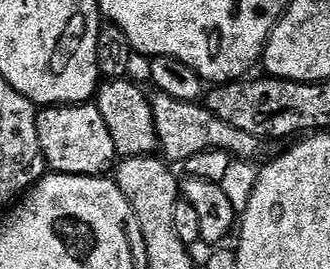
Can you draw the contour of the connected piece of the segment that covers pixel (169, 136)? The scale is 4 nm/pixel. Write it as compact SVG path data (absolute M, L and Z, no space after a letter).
M157 93L151 96L148 102L156 127L158 151L165 162L185 165L188 157L194 157L196 153L204 151L223 151L235 160L250 159L257 153L260 147L259 139L228 125L228 121L220 121L220 117L213 115L201 102L176 101L172 97Z

